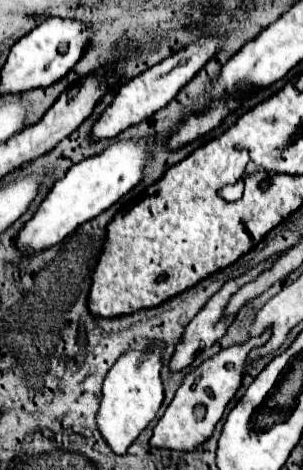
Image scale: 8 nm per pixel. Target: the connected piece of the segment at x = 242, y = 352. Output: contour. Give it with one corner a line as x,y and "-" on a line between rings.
266,328
260,336
254,336
254,338
246,340
246,342
242,342
242,344
232,344
230,348
220,350
212,358
204,360
198,368
194,368
184,378
184,382
176,390
174,400
170,402
164,416
154,426
154,436
150,438
150,444
158,446
158,448
190,450
190,448
198,446
202,440
208,440
212,436
212,432
214,432
214,426
222,418
228,402
234,398
236,390
242,384
246,364
248,364
248,354
254,348
264,346
270,340
270,336
272,336
270,328

